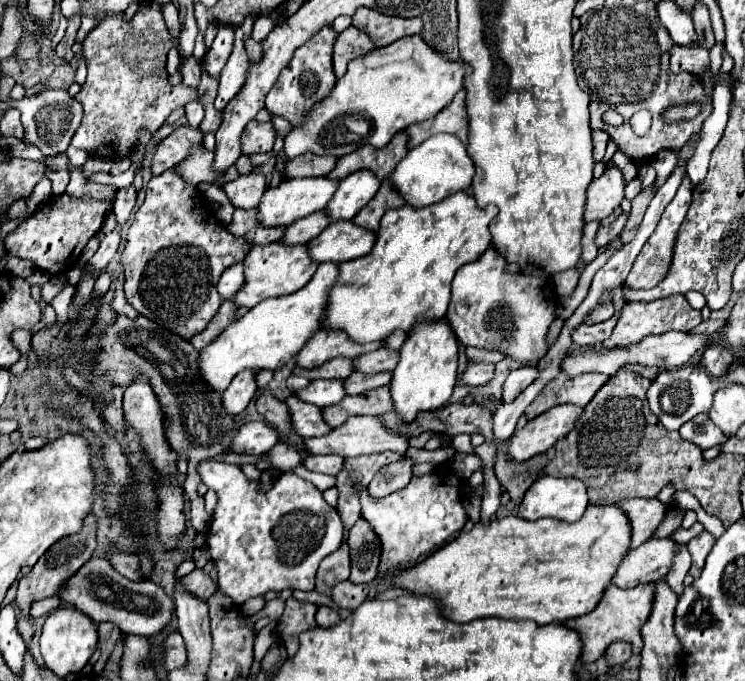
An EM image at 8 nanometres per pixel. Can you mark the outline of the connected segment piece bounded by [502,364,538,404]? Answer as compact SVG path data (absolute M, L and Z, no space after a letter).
M526 364L526 366L522 366L522 368L518 368L518 370L512 370L510 374L508 374L508 378L506 378L506 382L504 382L504 394L502 394L502 402L504 404L508 404L510 400L514 400L524 388L528 388L534 380L538 378L538 368L536 366L532 366L532 364Z

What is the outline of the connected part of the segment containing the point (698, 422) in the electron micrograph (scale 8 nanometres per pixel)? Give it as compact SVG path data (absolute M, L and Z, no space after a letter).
M708 414L702 416L694 416L694 420L686 422L680 428L680 434L684 440L694 442L696 446L700 446L702 450L712 448L716 444L722 444L728 440L728 436L722 436L722 430L718 426L714 426L714 422L710 420Z

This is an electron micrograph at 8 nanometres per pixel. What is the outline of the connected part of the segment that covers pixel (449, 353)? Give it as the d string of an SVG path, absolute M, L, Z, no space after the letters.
M446 320L418 322L400 352L400 362L392 372L390 396L398 418L404 424L412 424L420 412L432 412L448 402L456 386L458 366L458 340L452 326Z

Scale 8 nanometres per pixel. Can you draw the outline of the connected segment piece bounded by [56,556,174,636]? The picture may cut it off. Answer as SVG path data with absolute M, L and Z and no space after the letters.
M94 556L74 576L70 576L70 580L58 590L56 596L68 606L74 606L96 620L96 624L104 620L118 624L124 634L160 634L174 616L174 602L158 584L154 584L152 580L132 582L118 574L108 560L102 560L98 556Z

